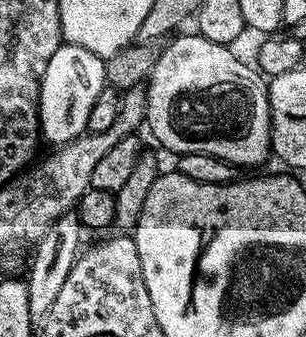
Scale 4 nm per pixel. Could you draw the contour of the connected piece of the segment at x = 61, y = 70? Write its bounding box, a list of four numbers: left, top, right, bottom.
[38,43,107,147]

